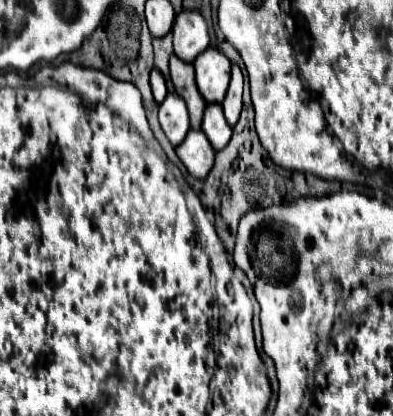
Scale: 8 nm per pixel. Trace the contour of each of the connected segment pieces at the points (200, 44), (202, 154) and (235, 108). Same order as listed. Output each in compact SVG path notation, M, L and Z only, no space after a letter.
M181 11L173 25L173 49L175 55L187 63L193 63L199 53L203 53L211 39L209 29L199 11Z
M189 131L187 137L183 139L183 143L179 143L175 147L177 157L183 161L183 165L187 167L189 175L193 175L195 179L205 179L207 173L213 167L213 159L215 159L215 151L211 147L211 143L207 141L203 131Z
M233 65L231 67L231 83L229 83L227 95L225 95L223 103L221 103L227 123L237 123L237 119L239 119L239 113L241 113L241 91L243 91L243 75L241 75L241 69L237 65Z

